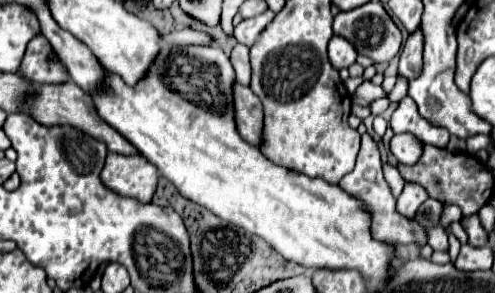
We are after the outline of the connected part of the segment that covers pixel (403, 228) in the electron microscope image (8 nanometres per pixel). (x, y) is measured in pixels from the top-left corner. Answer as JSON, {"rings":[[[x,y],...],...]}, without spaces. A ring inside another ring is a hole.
{"rings":[[[368,133],[362,135],[362,147],[360,147],[360,153],[358,153],[358,159],[356,159],[356,167],[348,175],[344,175],[338,185],[342,189],[346,189],[346,193],[350,193],[350,195],[358,197],[360,201],[364,201],[370,211],[374,211],[372,233],[380,241],[402,243],[402,245],[408,245],[408,243],[424,245],[426,243],[424,229],[420,225],[410,225],[410,221],[406,221],[402,215],[398,215],[398,211],[396,211],[396,197],[392,195],[392,191],[390,191],[390,187],[388,187],[388,183],[384,179],[384,173],[382,173],[378,145],[376,145],[376,141]]]}

